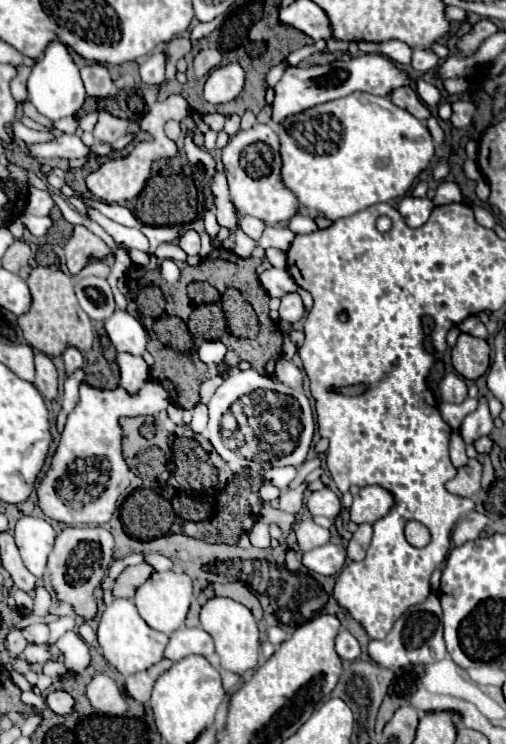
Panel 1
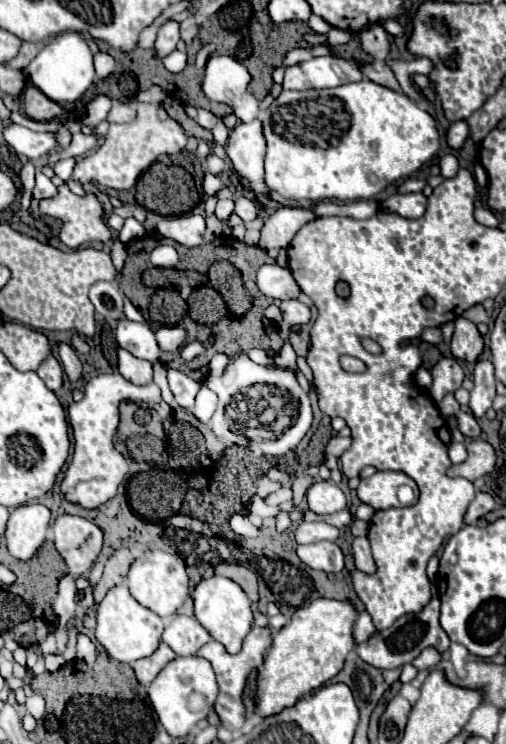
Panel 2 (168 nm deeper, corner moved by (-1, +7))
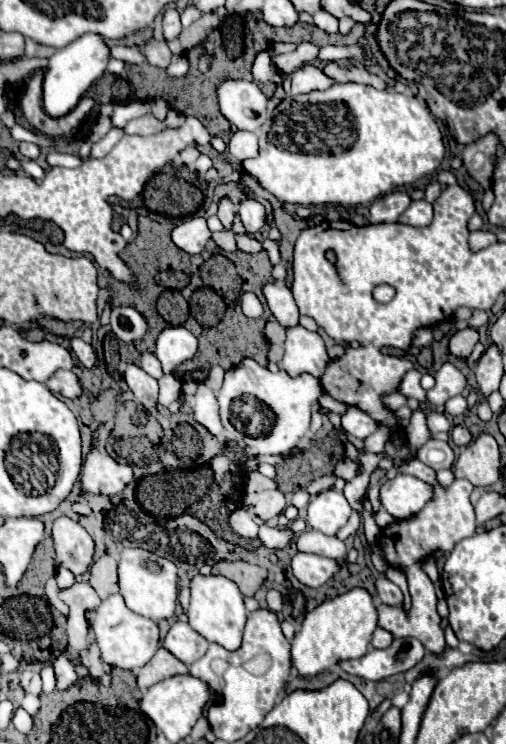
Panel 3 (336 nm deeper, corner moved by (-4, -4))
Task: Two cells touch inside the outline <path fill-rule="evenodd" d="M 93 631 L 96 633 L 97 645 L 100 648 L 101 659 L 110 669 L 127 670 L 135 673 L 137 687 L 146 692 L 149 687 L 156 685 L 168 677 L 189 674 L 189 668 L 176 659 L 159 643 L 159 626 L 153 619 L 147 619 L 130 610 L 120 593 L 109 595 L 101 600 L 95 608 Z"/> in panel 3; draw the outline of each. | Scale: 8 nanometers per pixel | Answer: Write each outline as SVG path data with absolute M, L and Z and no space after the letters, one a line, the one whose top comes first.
M120 593L109 595L101 600L95 608L93 631L96 633L97 645L100 648L101 659L110 669L127 670L136 673L144 667L159 648L159 626L153 619L147 619L130 610Z
M160 645L152 659L136 671L135 678L137 687L141 692L146 692L149 687L156 685L159 681L181 674L189 674L189 668L176 659L163 645Z

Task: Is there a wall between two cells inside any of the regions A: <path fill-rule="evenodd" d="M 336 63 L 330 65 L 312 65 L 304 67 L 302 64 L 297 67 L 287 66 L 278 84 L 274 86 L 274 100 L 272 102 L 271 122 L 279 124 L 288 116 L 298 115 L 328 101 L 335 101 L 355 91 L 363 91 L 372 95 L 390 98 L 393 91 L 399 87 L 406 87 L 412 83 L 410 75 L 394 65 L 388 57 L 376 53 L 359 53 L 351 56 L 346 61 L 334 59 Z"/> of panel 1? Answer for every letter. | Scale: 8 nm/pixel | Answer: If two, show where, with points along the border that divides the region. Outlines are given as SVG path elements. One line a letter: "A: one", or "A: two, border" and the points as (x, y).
A: one

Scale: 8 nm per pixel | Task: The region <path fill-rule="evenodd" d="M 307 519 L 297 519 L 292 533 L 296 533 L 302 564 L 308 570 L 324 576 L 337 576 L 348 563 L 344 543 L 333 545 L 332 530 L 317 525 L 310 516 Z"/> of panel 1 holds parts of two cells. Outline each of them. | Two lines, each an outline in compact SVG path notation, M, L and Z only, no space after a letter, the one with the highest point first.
M310 516L306 517L307 519L302 519L302 521L301 517L298 518L292 530L293 536L296 533L296 539L298 539L298 545L300 545L300 549L297 549L300 553L325 545L333 539L330 537L330 534L333 534L332 530L320 527Z
M329 541L325 545L303 552L302 564L314 573L336 577L348 563L348 558L344 543L339 542L341 545L333 545L333 543L334 541Z

